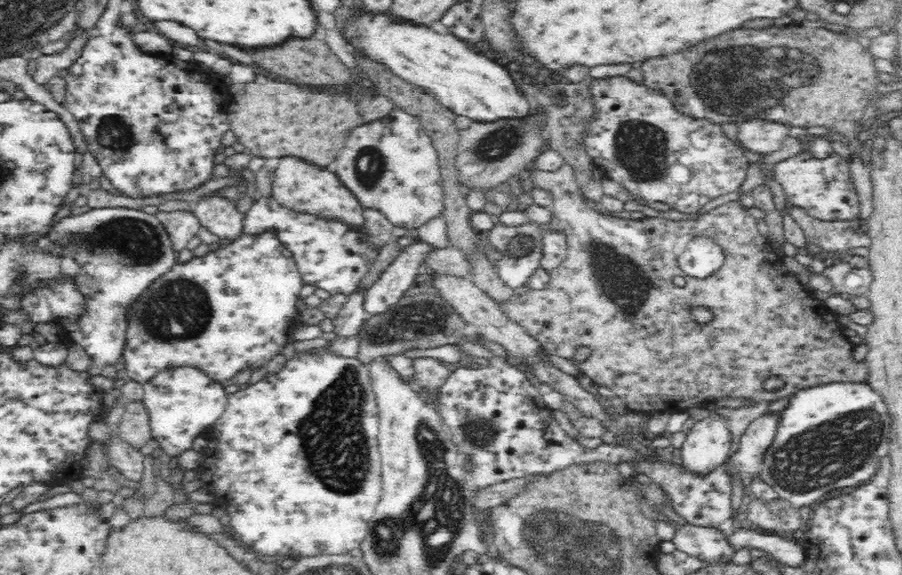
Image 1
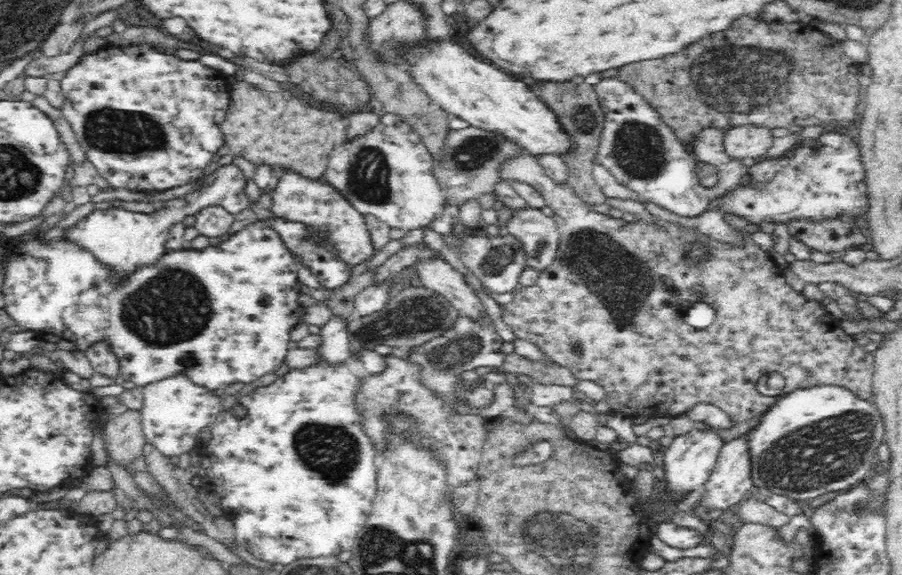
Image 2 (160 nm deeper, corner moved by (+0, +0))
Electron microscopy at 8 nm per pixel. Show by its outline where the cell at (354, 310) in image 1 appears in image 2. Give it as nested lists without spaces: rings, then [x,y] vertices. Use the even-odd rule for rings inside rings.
[[[332,315],[321,328],[320,361],[342,362],[350,359],[350,318]]]

